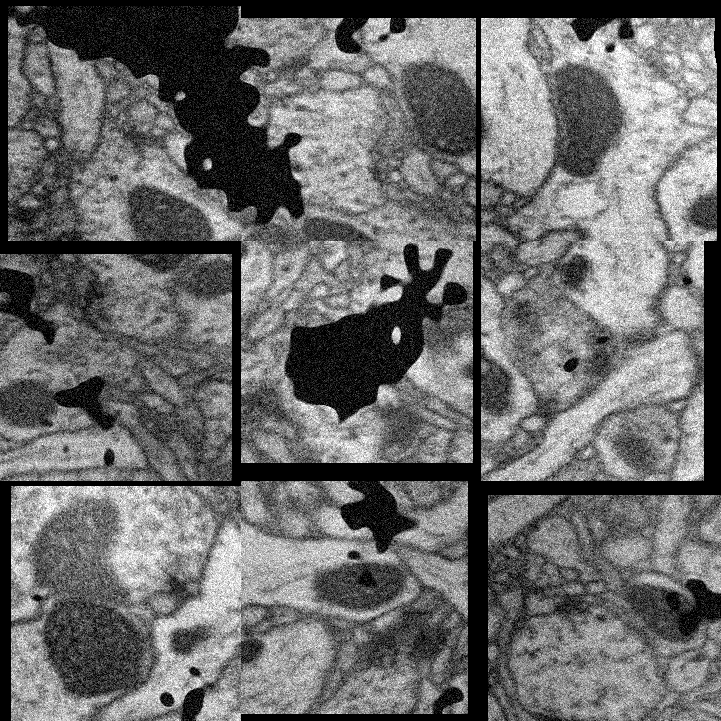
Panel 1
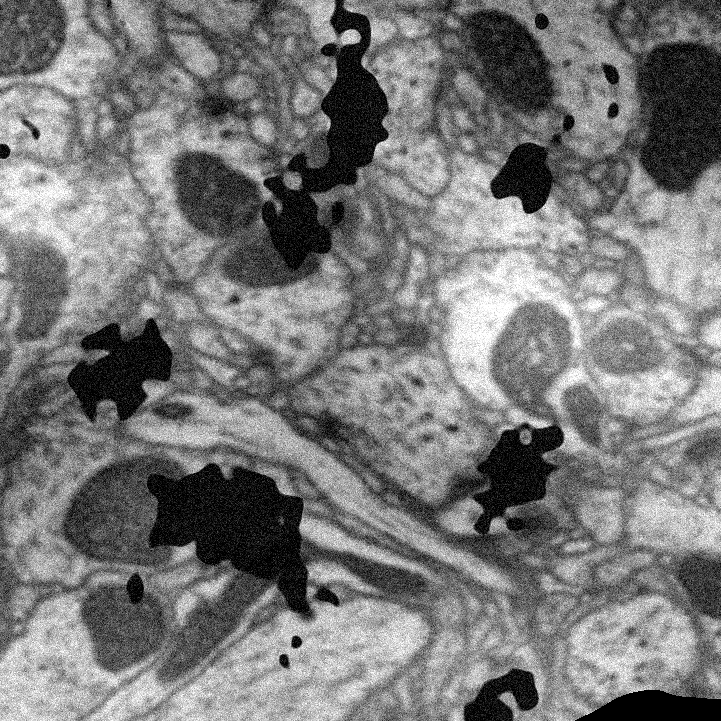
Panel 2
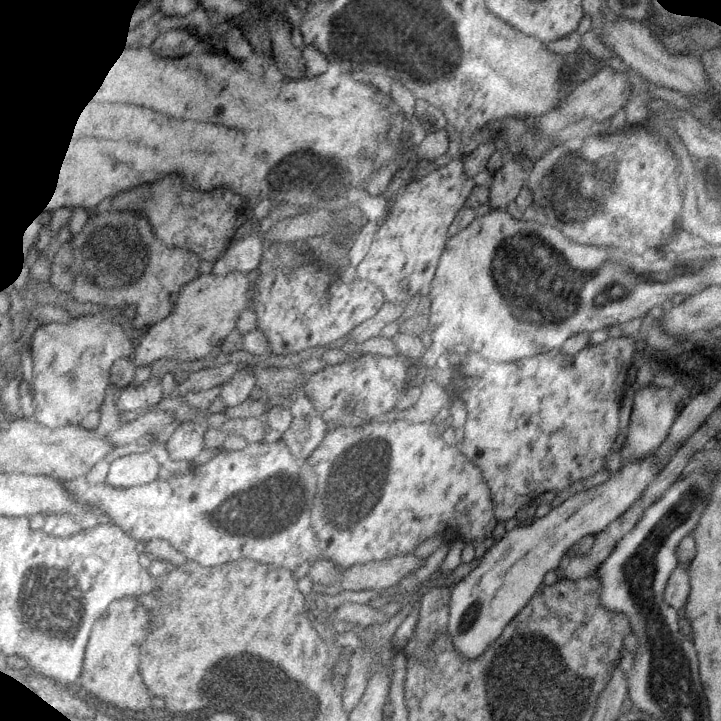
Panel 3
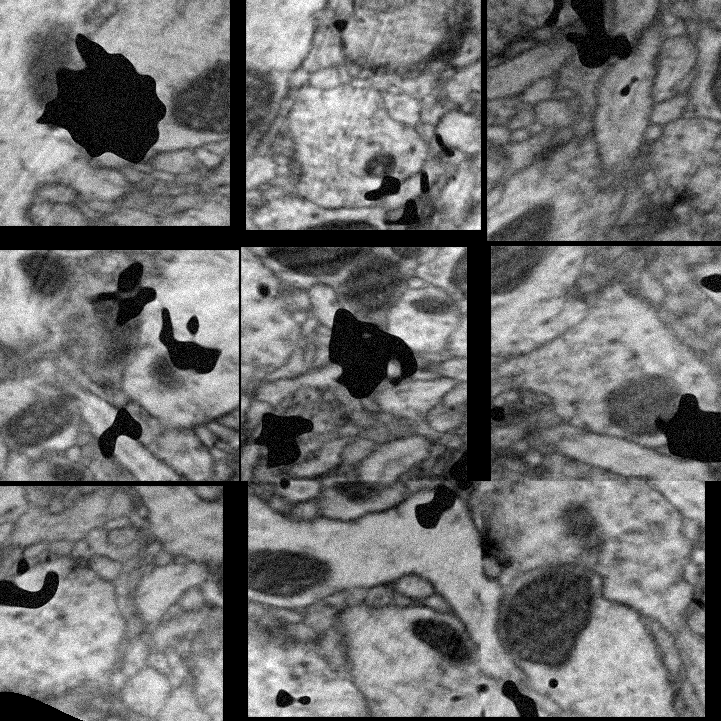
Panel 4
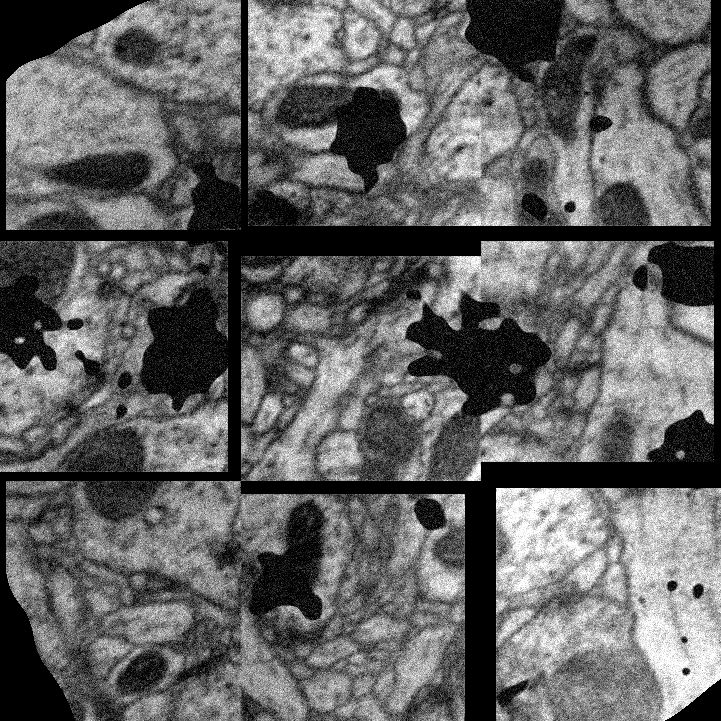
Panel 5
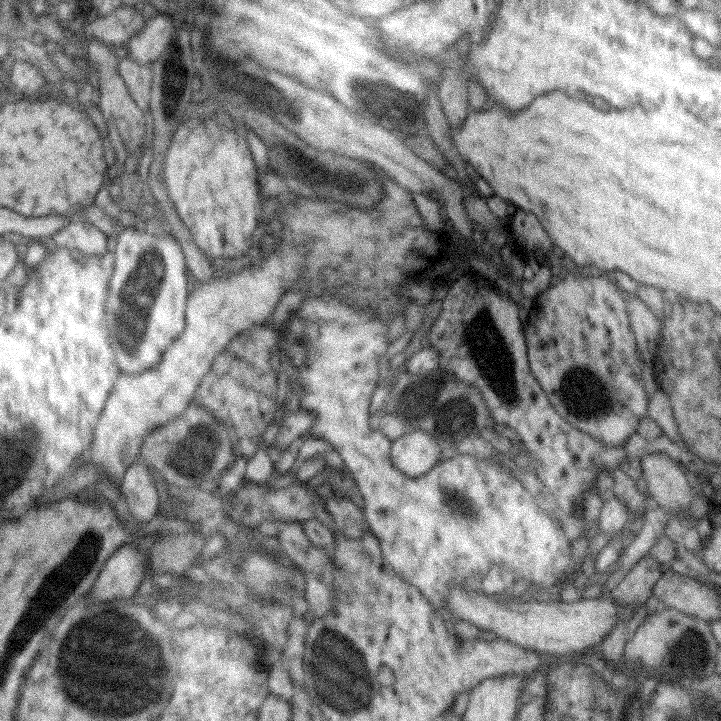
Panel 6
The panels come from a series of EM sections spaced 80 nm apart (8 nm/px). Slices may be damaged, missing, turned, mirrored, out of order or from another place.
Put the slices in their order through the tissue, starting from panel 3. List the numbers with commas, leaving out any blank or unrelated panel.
3, 2, 1, 4, 5, 6

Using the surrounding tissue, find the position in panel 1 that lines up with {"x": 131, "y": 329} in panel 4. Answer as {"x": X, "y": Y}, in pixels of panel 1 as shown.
{"x": 509, "y": 336}

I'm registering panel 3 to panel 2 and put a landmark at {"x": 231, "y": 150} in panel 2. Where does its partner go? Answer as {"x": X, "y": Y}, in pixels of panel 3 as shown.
{"x": 235, "y": 478}

